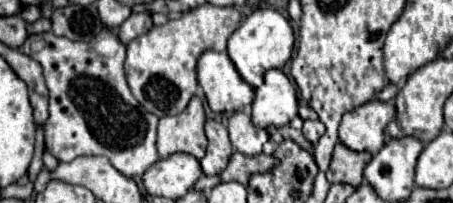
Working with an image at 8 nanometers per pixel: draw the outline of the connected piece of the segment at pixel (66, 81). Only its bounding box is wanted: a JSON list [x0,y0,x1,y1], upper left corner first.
[24,32,158,178]

